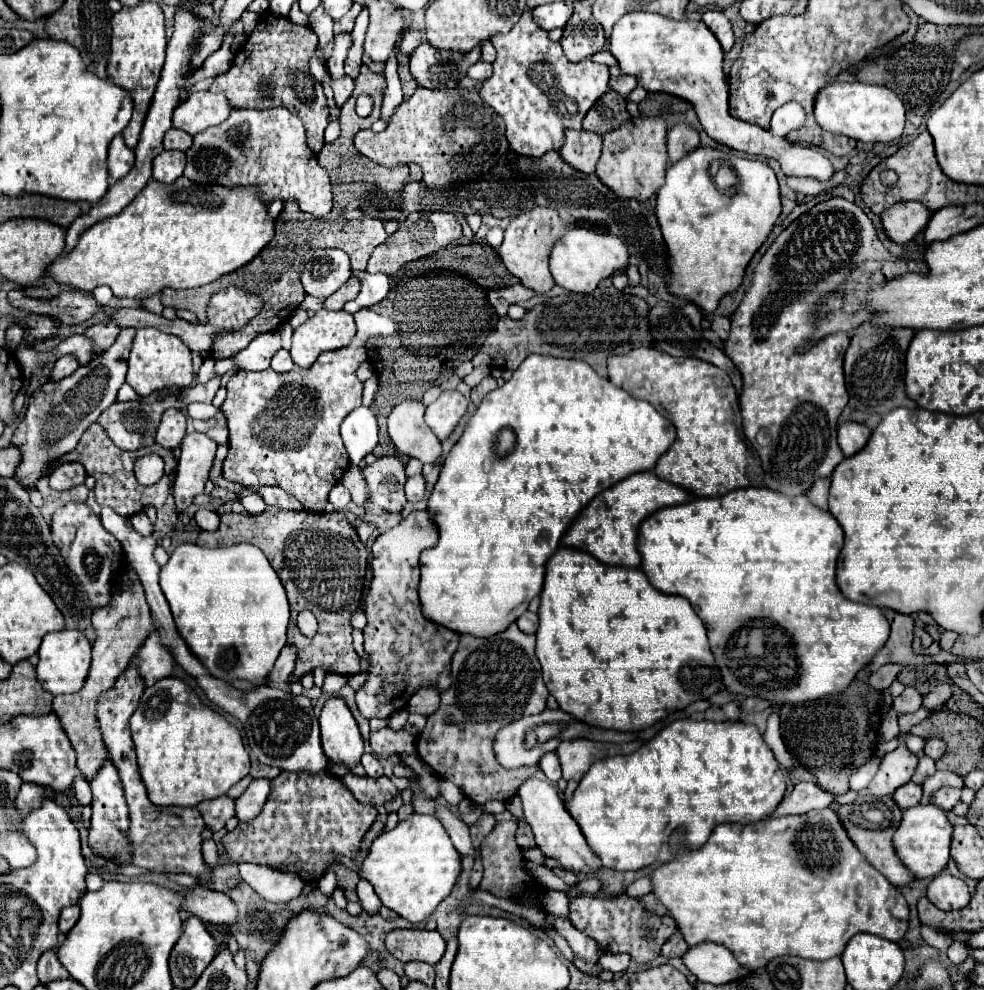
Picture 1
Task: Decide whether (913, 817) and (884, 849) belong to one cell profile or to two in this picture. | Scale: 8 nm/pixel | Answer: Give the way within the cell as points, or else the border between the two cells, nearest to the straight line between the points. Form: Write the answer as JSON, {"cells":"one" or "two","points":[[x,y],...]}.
{"cells":"two","points":[[903,811],[902,821],[899,823],[894,834],[893,843],[900,860],[904,861],[908,870],[912,871],[913,877],[916,879]]}

